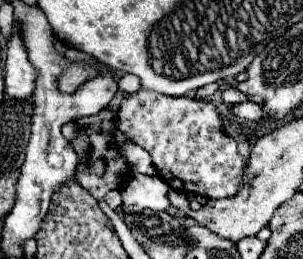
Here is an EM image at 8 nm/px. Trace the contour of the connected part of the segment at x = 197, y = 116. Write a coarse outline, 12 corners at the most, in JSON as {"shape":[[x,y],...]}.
{"shape":[[140,89],[120,131],[170,187],[236,195],[250,147],[214,103]]}

